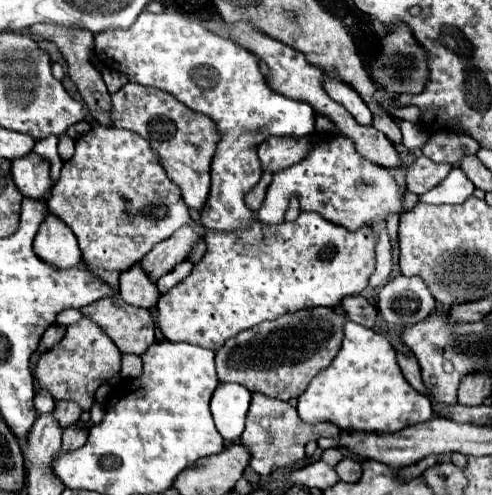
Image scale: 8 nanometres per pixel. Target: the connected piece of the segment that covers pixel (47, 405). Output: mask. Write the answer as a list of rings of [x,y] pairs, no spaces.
[[[38,391],[38,395],[34,397],[34,407],[36,407],[36,413],[38,413],[38,415],[50,413],[50,411],[54,409],[54,399],[50,397],[50,393]]]

